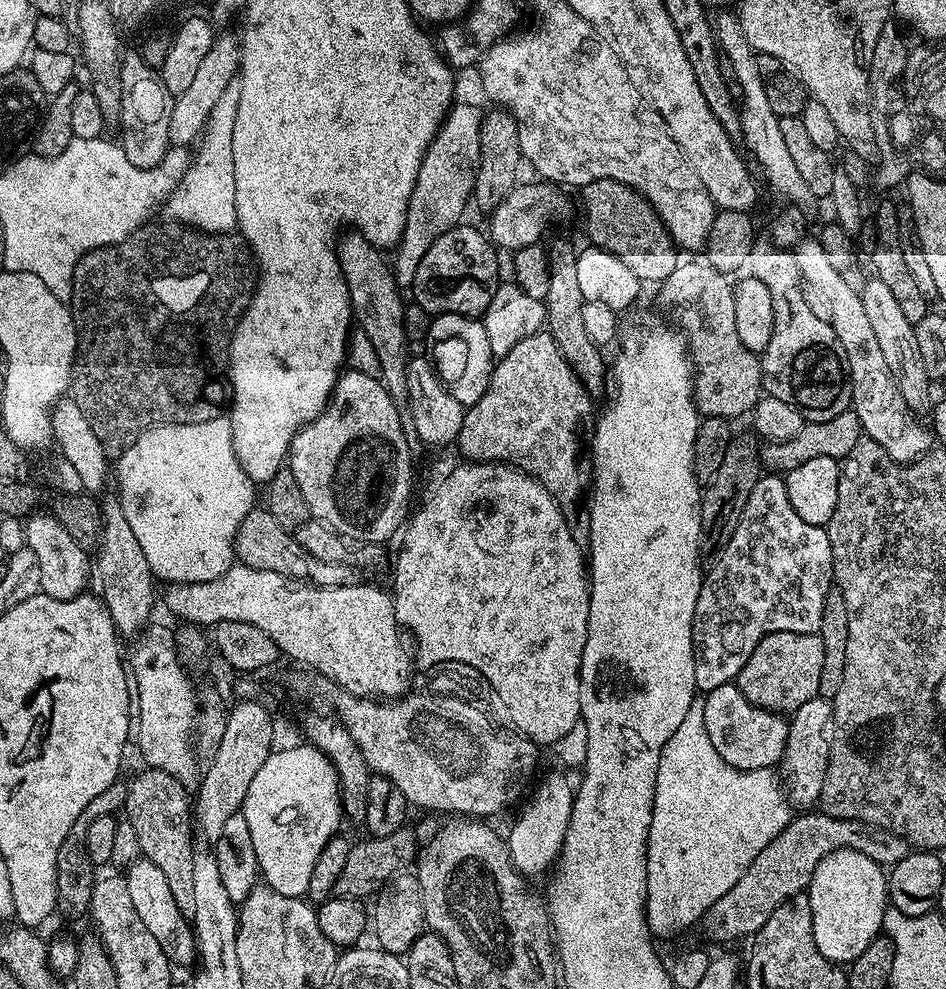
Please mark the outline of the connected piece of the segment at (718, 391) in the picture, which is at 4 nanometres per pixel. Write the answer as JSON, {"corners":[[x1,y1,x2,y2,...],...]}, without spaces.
{"corners":[[684,258,670,270,665,280,659,281,660,300,672,304,671,323,686,337,688,354,692,358,694,369,694,395,696,408,701,417,722,416,733,418,751,413,762,395,762,373,760,357,755,352,746,350,746,345,738,338,738,329,734,318,733,281,725,273,700,258]]}

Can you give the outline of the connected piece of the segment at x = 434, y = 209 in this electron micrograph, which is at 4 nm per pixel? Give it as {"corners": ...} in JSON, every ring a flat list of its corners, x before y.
{"corners":[[459,101,453,103,423,156,414,190,408,200,407,224,396,250,398,254,392,260,393,276,397,287,402,290,411,287,418,265,429,246,463,219,466,204,471,199,477,160,480,157,478,138,481,136,483,113,483,107,476,104]]}

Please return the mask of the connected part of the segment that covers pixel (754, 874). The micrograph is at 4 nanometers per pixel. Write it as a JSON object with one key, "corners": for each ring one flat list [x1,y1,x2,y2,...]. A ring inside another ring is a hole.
{"corners":[[808,810,803,814,805,816,793,815,782,834,778,834,778,838,774,838,774,842,770,842,770,846,766,846,762,854,750,862,750,866,746,866,746,874,742,874,742,878,738,878,738,882,734,882,734,886,730,886,730,890,726,890,726,894,714,902,714,906,710,906,702,921,706,939,724,944,727,940,740,940,743,936,755,937,762,926,766,926,766,918,770,918,770,914,774,914,782,902,791,896,801,895,807,889,818,862,822,862,822,858,834,850,853,848,885,866,902,862,910,851,907,840,873,824,834,818,822,810]]}

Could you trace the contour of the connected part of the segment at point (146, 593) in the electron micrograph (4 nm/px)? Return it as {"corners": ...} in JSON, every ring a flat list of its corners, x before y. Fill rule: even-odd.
{"corners":[[119,499,103,501,100,512,100,541,94,553,94,576,100,579,98,595,110,610,117,633,132,638,143,632,153,619,152,607,158,604,158,584,150,570,150,562,146,562,146,554,142,554,142,546,138,546,138,538,134,538,134,530,130,530,130,522,126,522,126,514,122,514]]}

